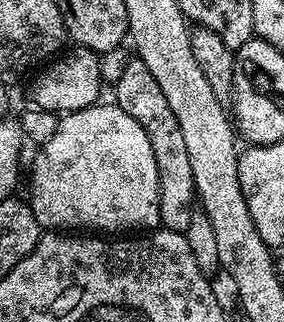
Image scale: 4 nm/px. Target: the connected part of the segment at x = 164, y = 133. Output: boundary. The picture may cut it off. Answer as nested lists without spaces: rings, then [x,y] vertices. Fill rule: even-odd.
[[[132,59],[125,67],[121,79],[115,83],[114,91],[116,91],[114,104],[142,126],[146,131],[146,139],[150,139],[150,147],[154,147],[154,159],[158,163],[160,176],[161,226],[175,233],[187,234],[190,219],[194,219],[194,215],[198,212],[194,171],[190,167],[190,155],[186,152],[186,143],[182,140],[182,127],[178,127],[178,119],[174,119],[174,111],[170,111],[170,103],[166,103],[162,87],[158,87],[154,75],[150,75],[146,63]]]

